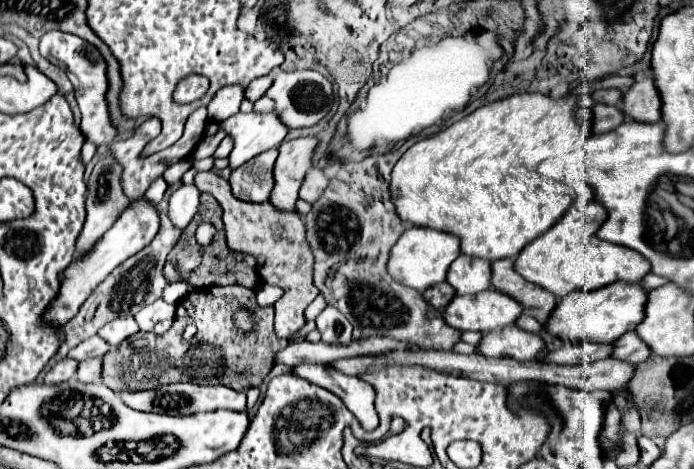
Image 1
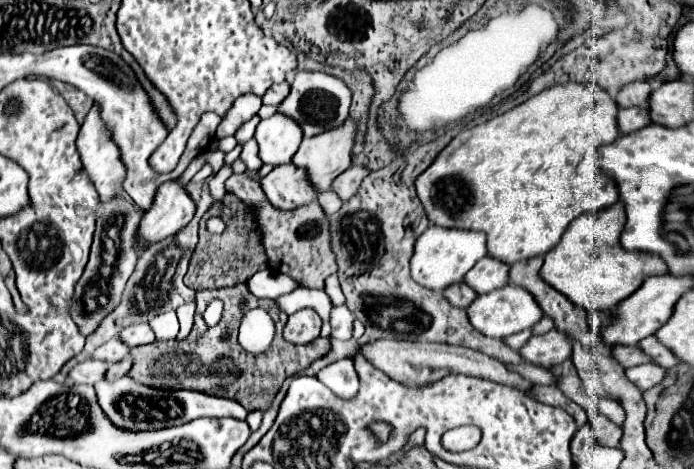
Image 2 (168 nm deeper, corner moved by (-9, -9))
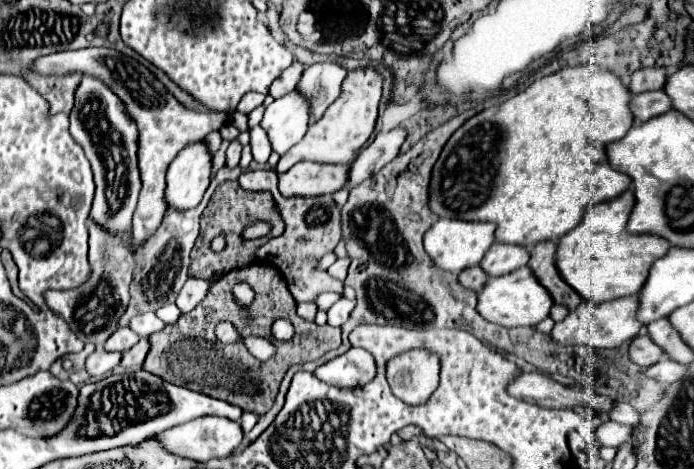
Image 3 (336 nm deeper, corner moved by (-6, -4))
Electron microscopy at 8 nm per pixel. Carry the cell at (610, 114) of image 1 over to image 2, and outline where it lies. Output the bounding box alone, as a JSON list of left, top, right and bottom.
[618,105,650,135]

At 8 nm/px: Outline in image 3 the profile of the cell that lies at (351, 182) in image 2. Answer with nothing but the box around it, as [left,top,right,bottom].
[347,128,405,188]

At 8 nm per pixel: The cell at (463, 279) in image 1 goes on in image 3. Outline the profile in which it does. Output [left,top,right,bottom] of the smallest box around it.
[479,242,529,278]

